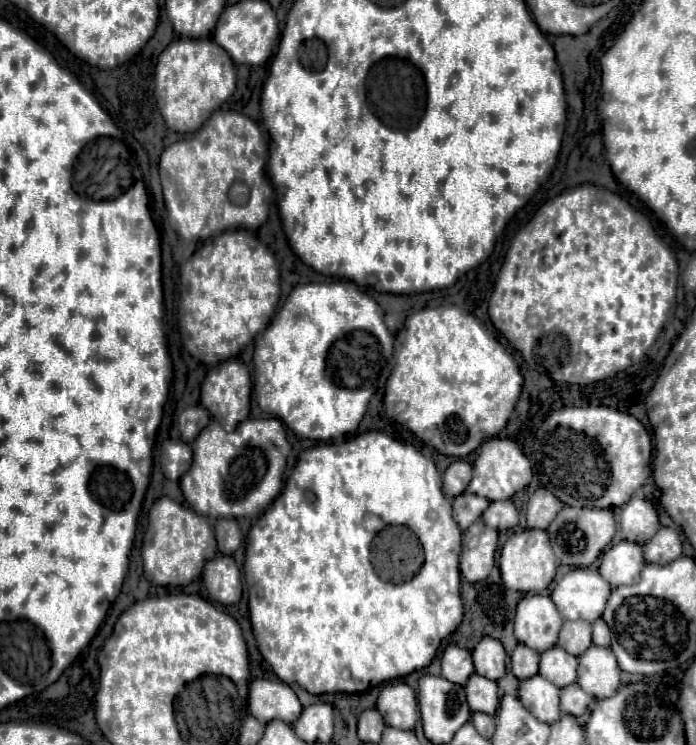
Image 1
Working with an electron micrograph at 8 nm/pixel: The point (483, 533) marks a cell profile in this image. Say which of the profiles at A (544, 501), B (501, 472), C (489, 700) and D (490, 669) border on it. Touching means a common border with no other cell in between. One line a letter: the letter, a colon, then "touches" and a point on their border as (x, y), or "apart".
A: apart
B: apart
C: apart
D: apart

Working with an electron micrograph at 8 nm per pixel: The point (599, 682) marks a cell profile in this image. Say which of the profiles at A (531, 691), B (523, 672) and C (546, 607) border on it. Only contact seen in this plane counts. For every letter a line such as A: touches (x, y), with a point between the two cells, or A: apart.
A: apart
B: apart
C: apart

